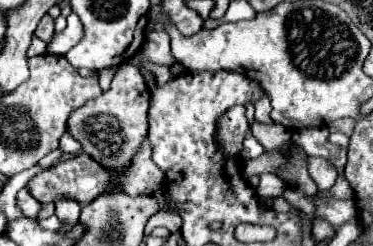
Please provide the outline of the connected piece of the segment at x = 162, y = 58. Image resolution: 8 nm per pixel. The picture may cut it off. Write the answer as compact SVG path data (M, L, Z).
M149 32L139 56L151 64L159 66L171 66L175 62L169 46L169 34L167 32Z

